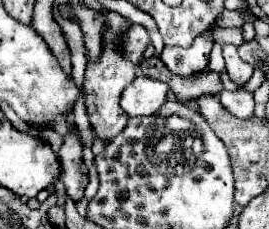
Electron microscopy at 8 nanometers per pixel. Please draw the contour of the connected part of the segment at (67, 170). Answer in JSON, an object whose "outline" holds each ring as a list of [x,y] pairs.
{"outline":[[[75,135],[63,137],[59,161],[61,161],[61,177],[59,179],[63,181],[67,195],[73,201],[79,201],[83,197],[89,177],[87,177],[87,167],[83,163],[83,145],[79,143],[79,139]]]}

